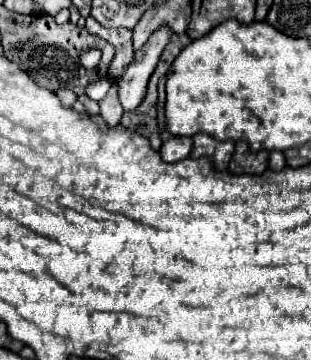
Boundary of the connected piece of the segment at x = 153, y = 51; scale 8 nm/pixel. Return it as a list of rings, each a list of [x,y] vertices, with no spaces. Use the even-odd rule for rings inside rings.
[[[160,26],[148,38],[148,42],[134,54],[134,60],[126,68],[124,76],[114,80],[116,88],[120,88],[120,104],[124,110],[134,110],[144,100],[148,78],[154,72],[170,36],[172,36],[172,30],[168,26]]]

